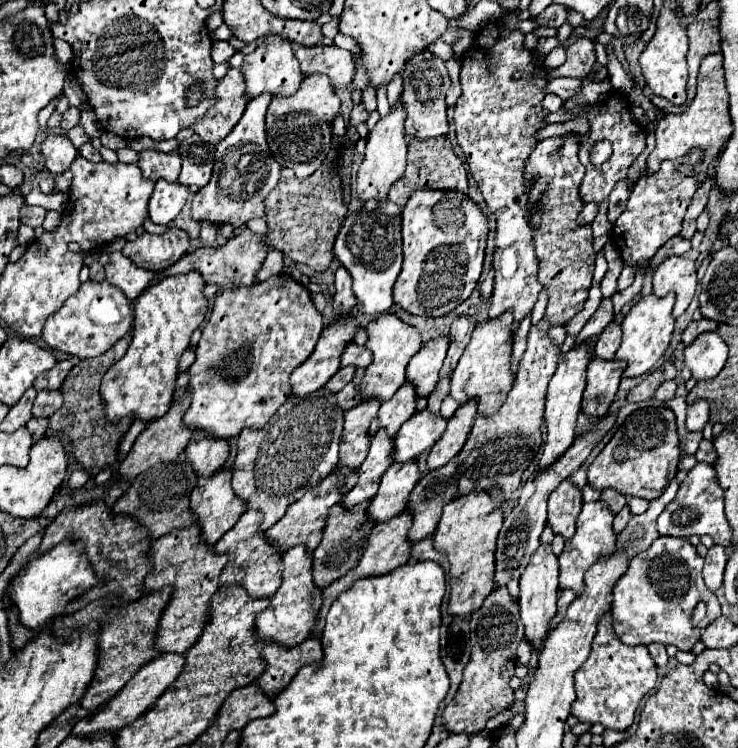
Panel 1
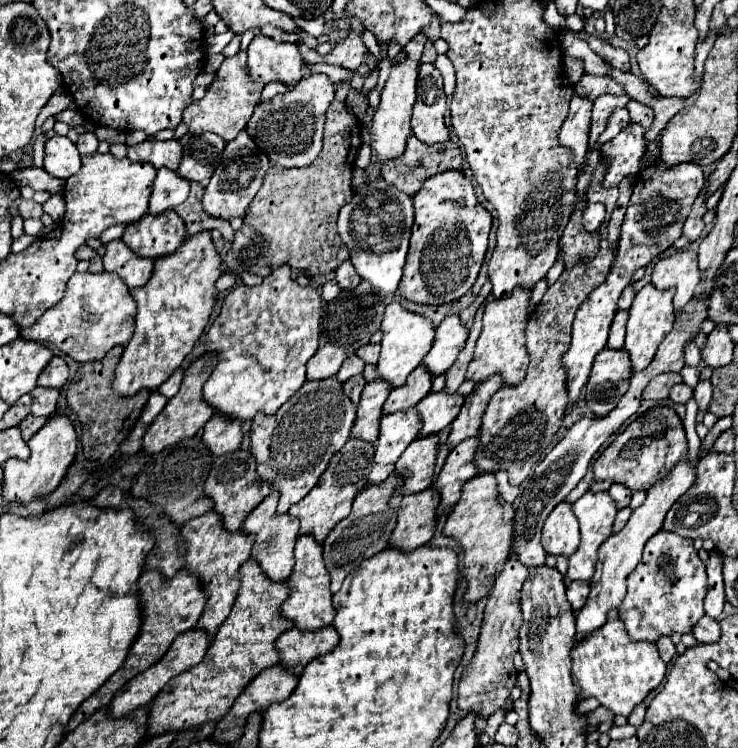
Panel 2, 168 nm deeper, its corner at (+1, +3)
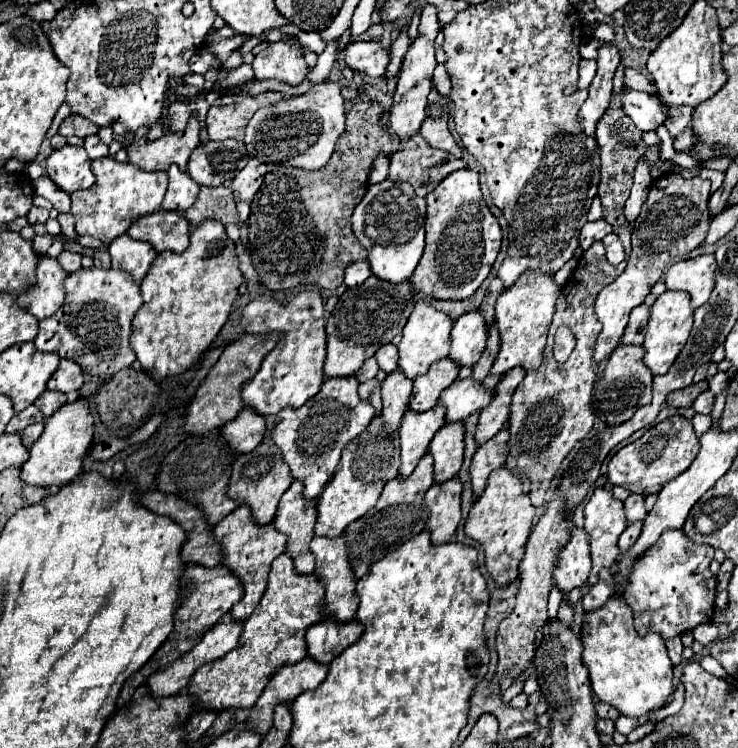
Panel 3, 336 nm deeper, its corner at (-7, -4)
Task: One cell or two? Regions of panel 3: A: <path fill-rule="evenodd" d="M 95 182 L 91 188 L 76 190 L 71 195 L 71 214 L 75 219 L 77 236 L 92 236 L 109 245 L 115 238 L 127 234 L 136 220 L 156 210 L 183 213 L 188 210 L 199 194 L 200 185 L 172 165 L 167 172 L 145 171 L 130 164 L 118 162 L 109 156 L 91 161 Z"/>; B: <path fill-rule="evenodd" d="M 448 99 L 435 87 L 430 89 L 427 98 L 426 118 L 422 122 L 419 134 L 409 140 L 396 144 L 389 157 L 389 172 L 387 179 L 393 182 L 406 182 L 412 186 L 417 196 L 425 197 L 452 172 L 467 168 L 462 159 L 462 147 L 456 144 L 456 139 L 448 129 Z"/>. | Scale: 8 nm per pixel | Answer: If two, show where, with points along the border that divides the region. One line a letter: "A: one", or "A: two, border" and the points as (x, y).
A: two, border (167, 172), (168, 181), (160, 202), (161, 208)
B: two, border (419, 132), (432, 147), (448, 151), (455, 157), (461, 157)

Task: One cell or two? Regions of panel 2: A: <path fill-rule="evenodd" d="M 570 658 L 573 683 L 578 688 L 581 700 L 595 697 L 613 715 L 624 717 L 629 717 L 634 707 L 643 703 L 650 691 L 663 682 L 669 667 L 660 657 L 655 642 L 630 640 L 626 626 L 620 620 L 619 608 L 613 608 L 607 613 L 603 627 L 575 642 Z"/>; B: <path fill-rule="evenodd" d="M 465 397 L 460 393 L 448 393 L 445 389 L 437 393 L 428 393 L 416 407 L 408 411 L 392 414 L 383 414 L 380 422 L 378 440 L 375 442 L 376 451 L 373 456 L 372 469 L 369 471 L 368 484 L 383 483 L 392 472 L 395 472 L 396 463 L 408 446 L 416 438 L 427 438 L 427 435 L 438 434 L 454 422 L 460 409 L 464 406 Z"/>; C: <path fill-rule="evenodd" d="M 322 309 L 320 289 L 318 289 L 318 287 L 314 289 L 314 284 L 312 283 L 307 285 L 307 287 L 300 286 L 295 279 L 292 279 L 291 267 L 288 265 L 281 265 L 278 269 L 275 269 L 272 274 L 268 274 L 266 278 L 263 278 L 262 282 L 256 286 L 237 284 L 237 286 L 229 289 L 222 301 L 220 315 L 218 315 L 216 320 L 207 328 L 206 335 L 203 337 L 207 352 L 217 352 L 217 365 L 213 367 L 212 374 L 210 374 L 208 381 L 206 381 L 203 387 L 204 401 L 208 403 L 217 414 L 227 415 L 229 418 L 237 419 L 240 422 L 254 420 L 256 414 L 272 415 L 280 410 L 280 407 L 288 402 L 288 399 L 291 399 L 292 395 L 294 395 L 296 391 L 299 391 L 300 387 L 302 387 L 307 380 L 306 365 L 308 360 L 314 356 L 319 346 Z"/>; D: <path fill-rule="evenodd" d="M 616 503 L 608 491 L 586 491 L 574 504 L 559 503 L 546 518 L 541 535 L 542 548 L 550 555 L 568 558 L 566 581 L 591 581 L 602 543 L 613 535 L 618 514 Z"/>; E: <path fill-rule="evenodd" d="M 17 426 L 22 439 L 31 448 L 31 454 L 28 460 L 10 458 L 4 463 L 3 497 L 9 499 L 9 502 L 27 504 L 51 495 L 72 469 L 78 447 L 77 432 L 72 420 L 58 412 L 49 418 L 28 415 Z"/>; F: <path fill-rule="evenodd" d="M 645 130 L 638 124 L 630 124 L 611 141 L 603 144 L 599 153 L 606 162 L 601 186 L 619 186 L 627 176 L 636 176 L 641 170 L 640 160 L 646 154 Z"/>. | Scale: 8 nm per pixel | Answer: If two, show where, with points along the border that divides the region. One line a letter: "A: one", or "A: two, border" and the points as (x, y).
A: one
B: two, border (416, 408), (420, 418), (418, 436)
C: one
D: two, border (572, 504), (571, 509), (578, 521), (580, 540), (569, 558)
E: two, border (47, 418), (43, 425), (26, 441)
F: one

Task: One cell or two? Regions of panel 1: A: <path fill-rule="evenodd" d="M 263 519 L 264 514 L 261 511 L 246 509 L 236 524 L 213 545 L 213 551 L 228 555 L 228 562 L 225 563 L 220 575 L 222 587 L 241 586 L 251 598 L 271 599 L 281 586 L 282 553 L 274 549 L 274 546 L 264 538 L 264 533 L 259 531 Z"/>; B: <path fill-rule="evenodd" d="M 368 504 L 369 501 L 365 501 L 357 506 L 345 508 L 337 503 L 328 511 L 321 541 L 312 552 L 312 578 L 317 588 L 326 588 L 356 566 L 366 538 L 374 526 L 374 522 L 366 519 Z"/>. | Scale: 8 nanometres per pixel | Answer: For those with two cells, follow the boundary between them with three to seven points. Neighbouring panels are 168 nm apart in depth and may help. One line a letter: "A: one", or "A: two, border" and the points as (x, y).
A: one
B: one

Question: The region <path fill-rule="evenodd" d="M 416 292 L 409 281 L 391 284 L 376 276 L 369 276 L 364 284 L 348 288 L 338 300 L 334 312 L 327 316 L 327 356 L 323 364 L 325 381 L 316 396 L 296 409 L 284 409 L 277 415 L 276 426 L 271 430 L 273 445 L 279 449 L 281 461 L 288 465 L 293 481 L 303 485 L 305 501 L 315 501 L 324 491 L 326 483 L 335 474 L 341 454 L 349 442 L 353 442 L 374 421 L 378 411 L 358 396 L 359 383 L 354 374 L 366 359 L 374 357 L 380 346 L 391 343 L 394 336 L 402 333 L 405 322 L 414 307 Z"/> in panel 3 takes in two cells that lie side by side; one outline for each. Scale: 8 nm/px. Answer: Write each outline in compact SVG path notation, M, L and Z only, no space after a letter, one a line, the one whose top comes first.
M369 276L364 284L348 288L338 300L334 312L327 316L325 330L327 333L327 356L323 364L325 379L354 376L366 359L374 357L380 346L391 343L394 336L402 333L405 322L414 307L416 292L409 281L391 284L376 276Z
M354 376L327 378L316 396L296 409L284 409L277 415L271 430L273 445L279 449L281 461L288 465L293 481L303 485L305 501L315 501L335 474L341 454L374 421L378 411L358 396Z

